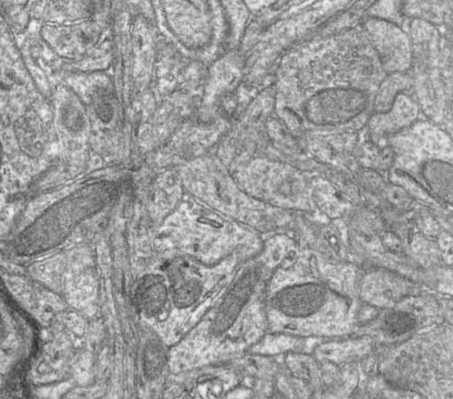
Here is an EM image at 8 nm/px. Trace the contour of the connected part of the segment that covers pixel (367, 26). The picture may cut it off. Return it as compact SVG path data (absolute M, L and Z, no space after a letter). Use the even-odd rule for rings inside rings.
M365 18L362 25L378 52L385 71L388 74L410 73L412 46L408 33L401 27L379 18Z

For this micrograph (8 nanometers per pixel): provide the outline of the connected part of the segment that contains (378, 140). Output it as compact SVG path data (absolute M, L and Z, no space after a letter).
M400 92L396 95L393 106L386 113L374 112L369 119L366 134L368 139L377 146L386 144L388 135L412 125L418 118L423 117L418 102L410 92Z

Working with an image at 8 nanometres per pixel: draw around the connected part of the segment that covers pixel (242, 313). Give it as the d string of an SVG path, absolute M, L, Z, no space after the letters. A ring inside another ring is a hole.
M276 231L265 236L262 252L239 264L230 284L220 292L200 322L179 343L168 349L169 373L179 374L205 366L227 365L231 360L242 356L248 352L252 345L259 342L268 332L265 309L267 285L278 267L289 268L295 263L296 253L297 241L289 231Z

